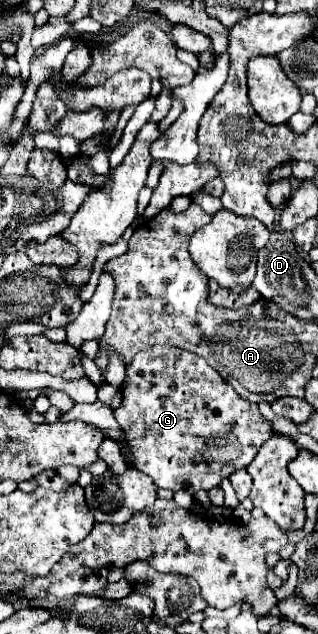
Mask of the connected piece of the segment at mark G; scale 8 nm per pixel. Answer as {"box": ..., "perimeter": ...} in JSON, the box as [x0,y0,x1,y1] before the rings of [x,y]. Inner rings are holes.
{"box":[115,344,273,492],"perimeter":[[[155,344],[153,348],[137,352],[127,370],[123,404],[115,410],[115,418],[125,430],[133,466],[151,476],[159,488],[169,488],[173,492],[181,488],[195,492],[219,486],[223,478],[229,478],[235,470],[249,466],[259,446],[273,436],[271,420],[261,416],[255,402],[241,398],[201,356],[171,344]]]}

